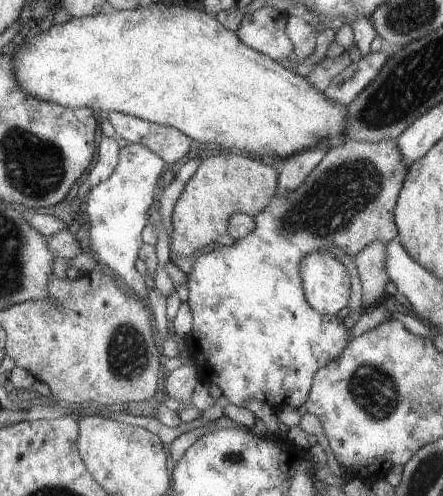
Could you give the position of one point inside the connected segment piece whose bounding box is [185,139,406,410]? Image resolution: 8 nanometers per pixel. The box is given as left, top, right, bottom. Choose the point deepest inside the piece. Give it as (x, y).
(253, 334)

